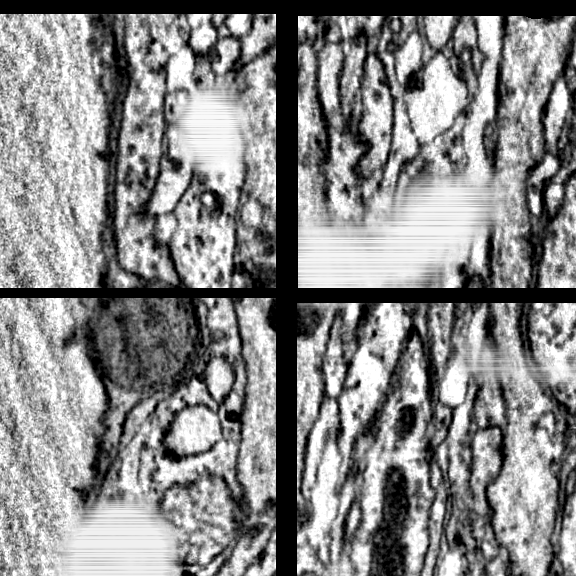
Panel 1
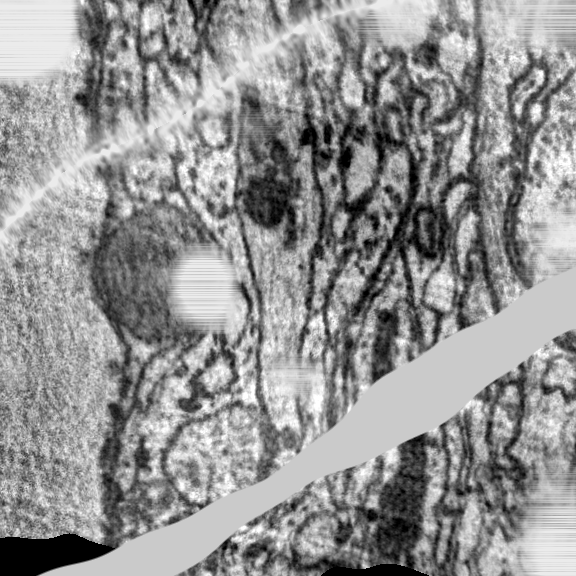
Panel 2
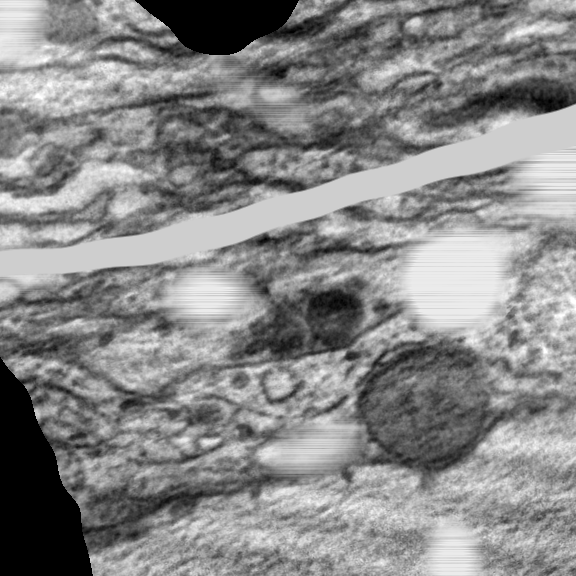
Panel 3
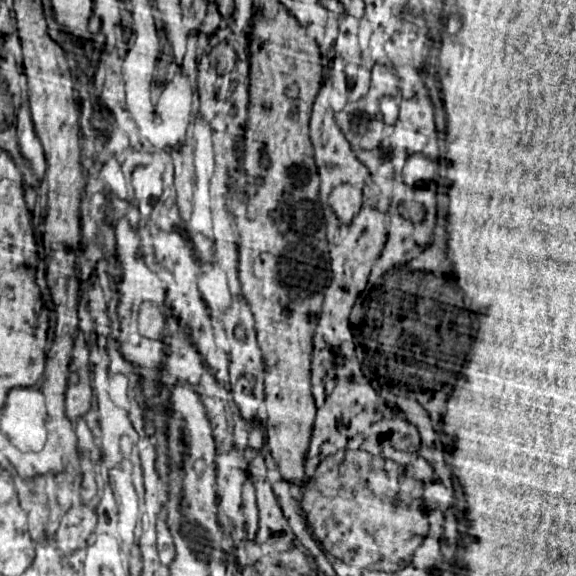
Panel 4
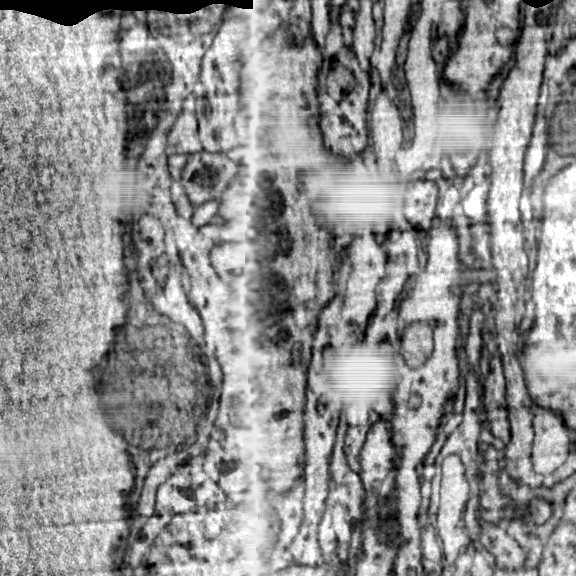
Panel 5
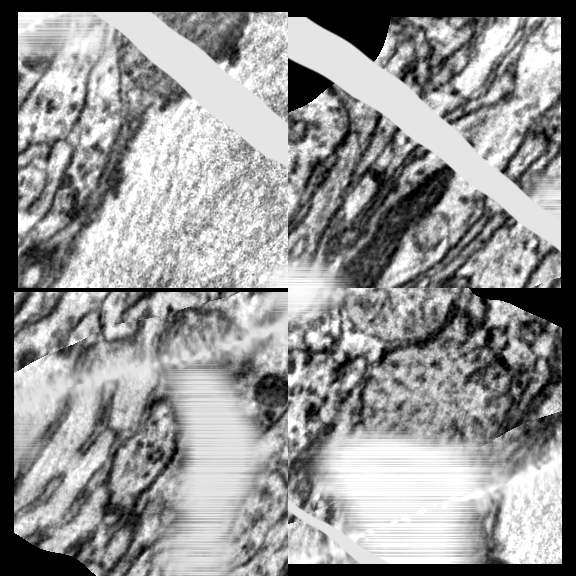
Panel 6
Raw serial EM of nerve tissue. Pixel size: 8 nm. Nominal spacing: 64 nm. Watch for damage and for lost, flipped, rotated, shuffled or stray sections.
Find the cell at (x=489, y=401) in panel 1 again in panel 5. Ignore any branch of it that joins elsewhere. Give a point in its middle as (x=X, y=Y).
(x=494, y=398)

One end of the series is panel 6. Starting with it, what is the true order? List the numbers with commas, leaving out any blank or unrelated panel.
6, 5, 4, 3, 2, 1

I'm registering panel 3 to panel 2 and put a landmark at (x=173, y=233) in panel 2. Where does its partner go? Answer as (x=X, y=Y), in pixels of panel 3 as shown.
(x=383, y=400)

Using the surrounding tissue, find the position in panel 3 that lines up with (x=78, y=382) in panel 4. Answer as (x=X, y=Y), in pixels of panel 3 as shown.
(x=368, y=34)

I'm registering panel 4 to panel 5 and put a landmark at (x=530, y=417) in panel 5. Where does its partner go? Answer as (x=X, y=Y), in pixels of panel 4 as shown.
(x=40, y=397)

